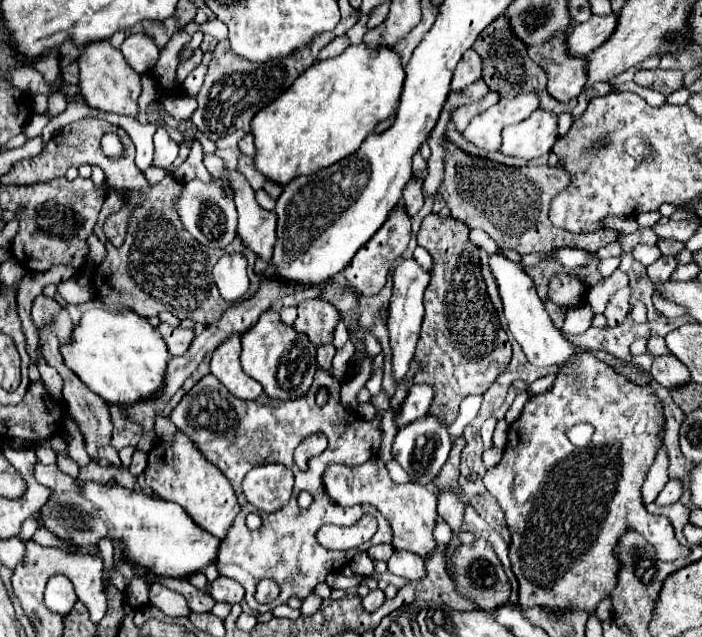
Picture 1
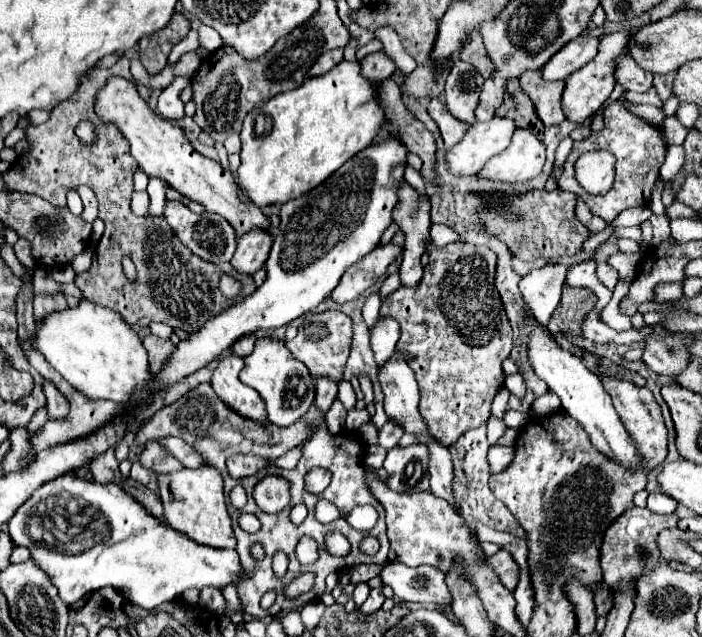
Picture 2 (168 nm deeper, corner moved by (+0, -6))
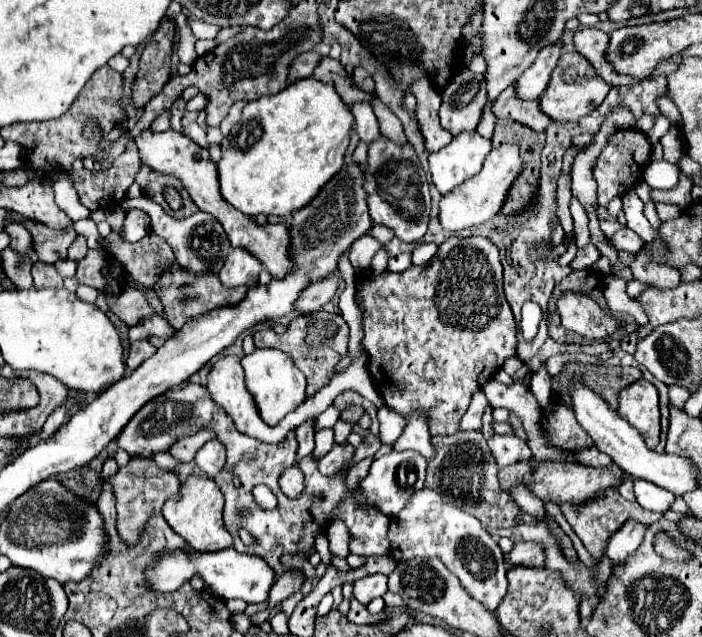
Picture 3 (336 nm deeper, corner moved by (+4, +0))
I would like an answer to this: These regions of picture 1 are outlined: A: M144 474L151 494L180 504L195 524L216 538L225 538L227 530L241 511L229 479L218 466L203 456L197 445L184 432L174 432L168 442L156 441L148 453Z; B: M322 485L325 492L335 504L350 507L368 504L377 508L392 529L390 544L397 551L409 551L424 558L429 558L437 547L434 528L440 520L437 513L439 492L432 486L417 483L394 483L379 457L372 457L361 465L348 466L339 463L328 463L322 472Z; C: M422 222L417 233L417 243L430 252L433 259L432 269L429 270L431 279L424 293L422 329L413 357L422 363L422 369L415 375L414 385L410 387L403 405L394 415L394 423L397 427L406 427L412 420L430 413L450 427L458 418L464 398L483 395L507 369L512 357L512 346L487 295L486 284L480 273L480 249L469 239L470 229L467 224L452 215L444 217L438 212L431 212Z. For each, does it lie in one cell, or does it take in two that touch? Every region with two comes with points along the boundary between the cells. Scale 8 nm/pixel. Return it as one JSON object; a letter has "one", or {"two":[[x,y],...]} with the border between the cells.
{"A":"one","B":"one","C":{"two":[[414,384],[427,383],[434,390],[433,399],[427,409],[428,412]]}}

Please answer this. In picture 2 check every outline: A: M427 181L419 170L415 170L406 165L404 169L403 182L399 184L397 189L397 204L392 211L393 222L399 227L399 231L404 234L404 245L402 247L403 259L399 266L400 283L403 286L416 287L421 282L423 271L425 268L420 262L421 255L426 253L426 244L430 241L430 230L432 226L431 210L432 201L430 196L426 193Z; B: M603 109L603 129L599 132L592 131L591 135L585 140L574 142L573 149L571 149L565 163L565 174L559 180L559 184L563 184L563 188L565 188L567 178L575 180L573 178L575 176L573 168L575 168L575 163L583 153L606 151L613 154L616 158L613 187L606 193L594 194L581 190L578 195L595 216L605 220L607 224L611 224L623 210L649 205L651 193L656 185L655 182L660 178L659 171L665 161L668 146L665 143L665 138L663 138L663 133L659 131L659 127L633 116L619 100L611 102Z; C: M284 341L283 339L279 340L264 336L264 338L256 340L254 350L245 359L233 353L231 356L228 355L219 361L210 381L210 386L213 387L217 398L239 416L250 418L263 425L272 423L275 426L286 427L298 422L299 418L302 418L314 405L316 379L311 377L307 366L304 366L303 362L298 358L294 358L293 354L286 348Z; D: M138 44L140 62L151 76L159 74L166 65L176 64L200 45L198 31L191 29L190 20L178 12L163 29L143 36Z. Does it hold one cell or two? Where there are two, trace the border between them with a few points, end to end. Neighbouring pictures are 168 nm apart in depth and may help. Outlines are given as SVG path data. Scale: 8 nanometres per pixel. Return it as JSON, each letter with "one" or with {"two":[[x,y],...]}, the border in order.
{"A":{"two":[[403,179],[418,191],[425,193]]},"B":"one","C":{"two":[[244,359],[243,367],[238,377],[246,385],[249,385],[263,401],[270,422]]},"D":{"two":[[191,30],[170,50],[167,56],[168,64]]}}

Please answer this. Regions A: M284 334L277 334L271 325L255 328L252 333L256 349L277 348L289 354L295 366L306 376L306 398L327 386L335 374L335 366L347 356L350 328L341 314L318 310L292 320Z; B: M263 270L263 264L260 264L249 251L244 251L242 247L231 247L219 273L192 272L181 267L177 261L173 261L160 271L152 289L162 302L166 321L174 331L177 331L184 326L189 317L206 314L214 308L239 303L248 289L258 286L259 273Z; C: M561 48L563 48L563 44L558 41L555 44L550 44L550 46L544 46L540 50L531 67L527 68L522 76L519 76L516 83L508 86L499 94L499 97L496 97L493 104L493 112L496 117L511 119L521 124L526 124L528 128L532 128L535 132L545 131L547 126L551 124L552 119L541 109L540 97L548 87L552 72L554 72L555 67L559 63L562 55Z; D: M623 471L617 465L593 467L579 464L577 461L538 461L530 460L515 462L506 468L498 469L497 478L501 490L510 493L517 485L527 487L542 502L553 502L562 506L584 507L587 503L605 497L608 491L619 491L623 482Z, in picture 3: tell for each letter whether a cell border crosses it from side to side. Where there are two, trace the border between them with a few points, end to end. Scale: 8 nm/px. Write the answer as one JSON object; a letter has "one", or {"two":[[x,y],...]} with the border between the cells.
{"A":"one","B":{"two":[[218,273],[217,275],[221,282],[227,287],[244,284],[248,288]]},"C":{"two":[[516,83],[515,90],[520,96],[525,99],[539,99]]},"D":"one"}

